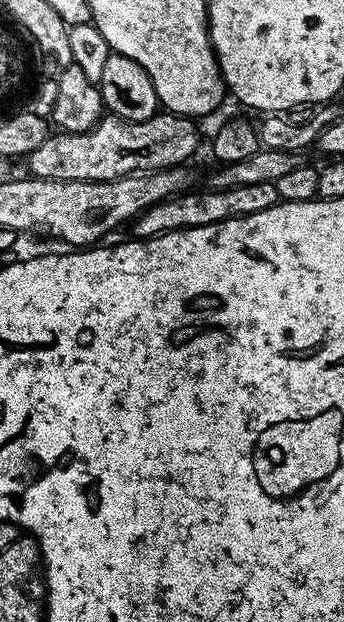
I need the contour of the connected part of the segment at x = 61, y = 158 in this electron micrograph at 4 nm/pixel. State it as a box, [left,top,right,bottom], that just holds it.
[28,111,198,181]

